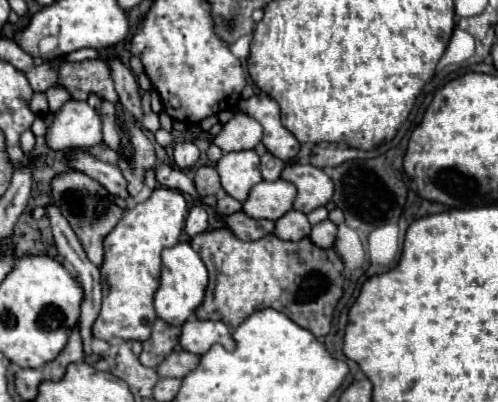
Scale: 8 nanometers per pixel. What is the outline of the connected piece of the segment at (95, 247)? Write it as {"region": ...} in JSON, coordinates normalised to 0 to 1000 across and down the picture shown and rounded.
{"region":[[[141,428],[141,433],[124,433],[124,438],[112,438],[100,458],[100,488],[104,488],[104,502],[124,522],[124,532],[137,542],[141,562],[149,567],[157,597],[165,602],[177,642],[185,657],[201,662],[205,657],[205,642],[209,642],[209,622],[205,622],[205,597],[213,592],[213,582],[237,557],[237,547],[245,542],[249,522],[241,522],[237,512],[225,507],[225,517],[213,527],[213,537],[205,542],[189,542],[185,537],[185,522],[189,522],[189,507],[197,498],[197,488],[209,488],[217,483],[193,448],[185,448],[181,438],[173,433],[161,433],[161,428]]]}

